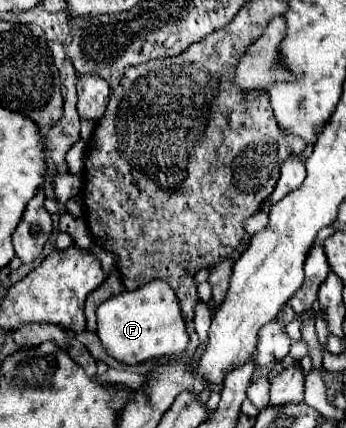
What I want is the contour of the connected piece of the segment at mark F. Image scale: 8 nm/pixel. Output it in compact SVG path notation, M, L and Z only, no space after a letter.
M153 280L139 290L125 290L105 300L97 308L97 336L105 352L125 364L139 364L163 356L179 356L185 352L189 342L179 300L173 288L163 280Z

